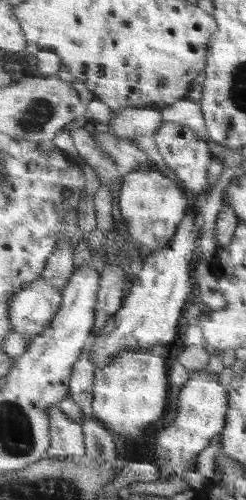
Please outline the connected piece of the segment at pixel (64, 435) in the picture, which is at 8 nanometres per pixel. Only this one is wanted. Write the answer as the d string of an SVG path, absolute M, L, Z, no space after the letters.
M61 403L50 409L53 435L52 458L81 457L87 454L85 425L72 419Z

